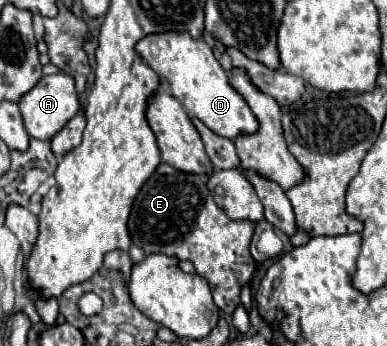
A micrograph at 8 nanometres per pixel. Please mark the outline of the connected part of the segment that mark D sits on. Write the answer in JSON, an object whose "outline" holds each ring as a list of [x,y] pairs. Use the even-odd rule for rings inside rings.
{"outline":[[[163,32],[145,36],[137,42],[137,52],[143,60],[169,82],[173,96],[185,106],[191,118],[199,118],[217,136],[235,140],[241,134],[255,134],[259,122],[251,112],[245,98],[231,86],[227,72],[213,56],[211,46],[205,40],[195,40],[187,32]]]}

